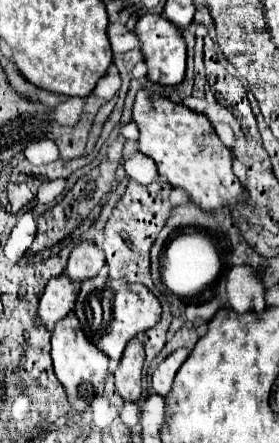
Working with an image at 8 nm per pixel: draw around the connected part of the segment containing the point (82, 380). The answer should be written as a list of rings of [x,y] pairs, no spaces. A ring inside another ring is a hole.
[[[74,312],[68,314],[62,322],[58,322],[52,332],[52,360],[54,360],[56,378],[64,386],[72,410],[84,412],[90,406],[92,398],[96,396],[96,384],[102,384],[106,380],[108,358],[104,352],[100,352],[96,346],[90,344]]]

